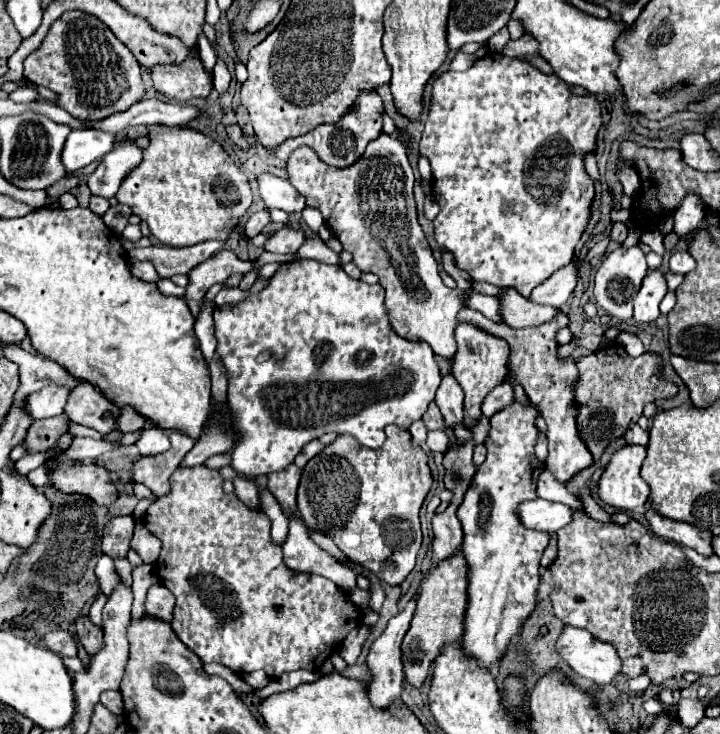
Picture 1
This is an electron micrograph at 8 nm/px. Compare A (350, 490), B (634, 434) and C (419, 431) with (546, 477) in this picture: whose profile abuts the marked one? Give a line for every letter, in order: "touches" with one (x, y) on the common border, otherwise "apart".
A: apart
B: apart
C: apart

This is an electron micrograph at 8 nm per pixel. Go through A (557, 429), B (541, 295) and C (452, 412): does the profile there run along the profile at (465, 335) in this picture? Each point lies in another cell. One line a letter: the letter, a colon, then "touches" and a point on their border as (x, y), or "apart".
A: touches (492, 334)
B: apart
C: touches (464, 396)

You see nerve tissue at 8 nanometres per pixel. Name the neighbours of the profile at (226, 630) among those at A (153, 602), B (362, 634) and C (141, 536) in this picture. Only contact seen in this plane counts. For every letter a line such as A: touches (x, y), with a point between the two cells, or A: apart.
A: touches (174, 598)
B: touches (347, 635)
C: touches (155, 537)

